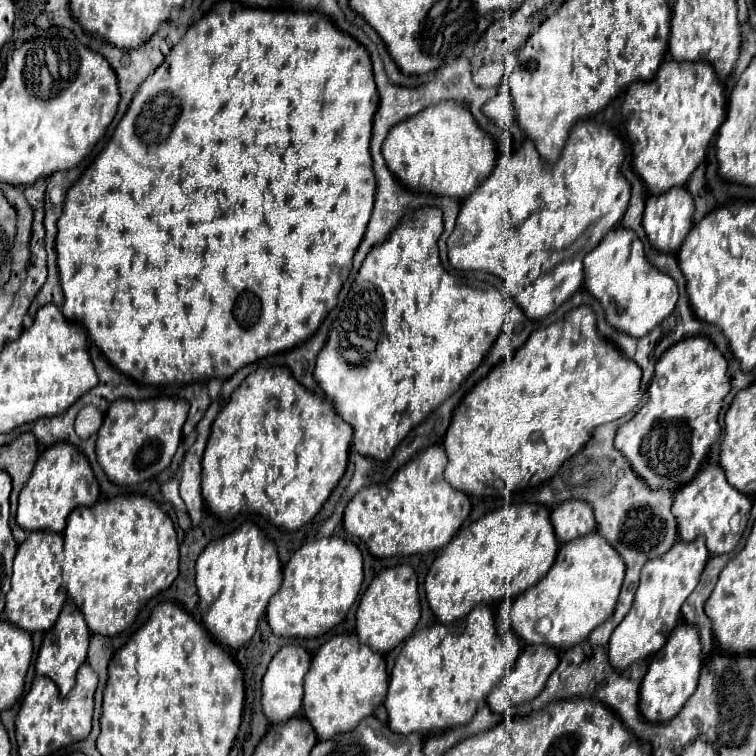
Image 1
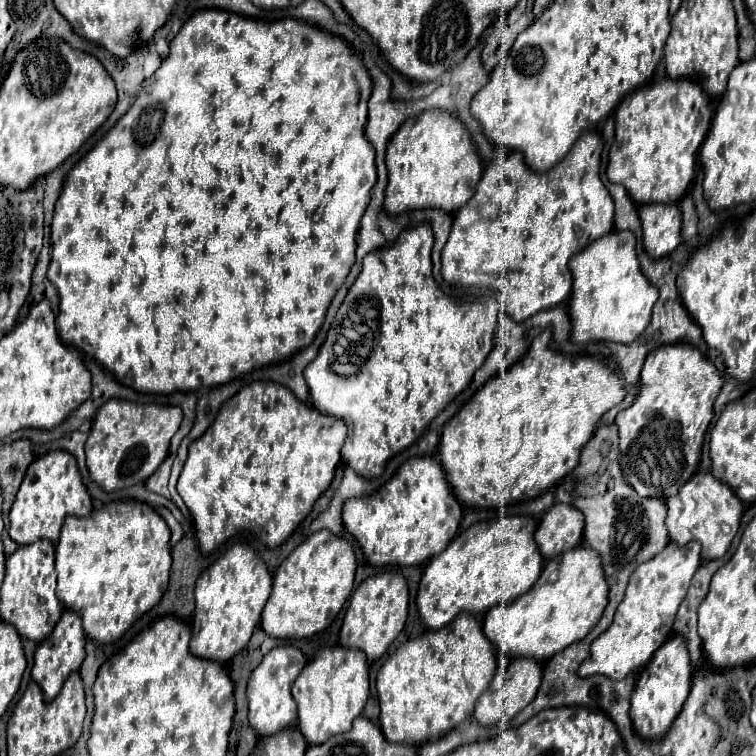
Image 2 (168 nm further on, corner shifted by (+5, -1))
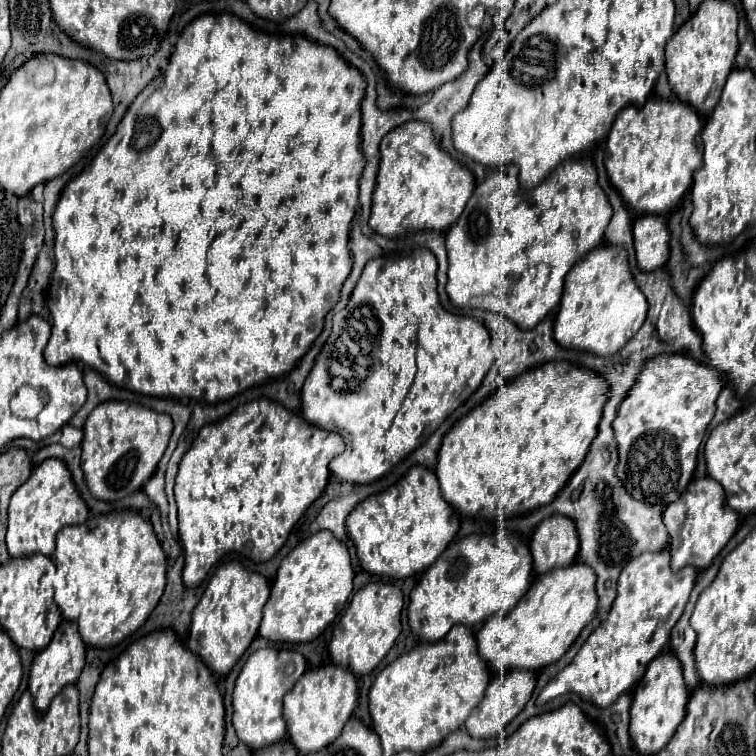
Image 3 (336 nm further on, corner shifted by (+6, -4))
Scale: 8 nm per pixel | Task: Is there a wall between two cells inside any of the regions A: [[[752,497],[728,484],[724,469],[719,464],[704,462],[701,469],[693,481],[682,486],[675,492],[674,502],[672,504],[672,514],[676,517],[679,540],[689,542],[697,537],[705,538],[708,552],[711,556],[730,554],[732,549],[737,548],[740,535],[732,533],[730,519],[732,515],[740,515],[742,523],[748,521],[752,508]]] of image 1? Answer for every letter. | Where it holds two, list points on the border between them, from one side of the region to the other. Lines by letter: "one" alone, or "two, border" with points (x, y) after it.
A: one

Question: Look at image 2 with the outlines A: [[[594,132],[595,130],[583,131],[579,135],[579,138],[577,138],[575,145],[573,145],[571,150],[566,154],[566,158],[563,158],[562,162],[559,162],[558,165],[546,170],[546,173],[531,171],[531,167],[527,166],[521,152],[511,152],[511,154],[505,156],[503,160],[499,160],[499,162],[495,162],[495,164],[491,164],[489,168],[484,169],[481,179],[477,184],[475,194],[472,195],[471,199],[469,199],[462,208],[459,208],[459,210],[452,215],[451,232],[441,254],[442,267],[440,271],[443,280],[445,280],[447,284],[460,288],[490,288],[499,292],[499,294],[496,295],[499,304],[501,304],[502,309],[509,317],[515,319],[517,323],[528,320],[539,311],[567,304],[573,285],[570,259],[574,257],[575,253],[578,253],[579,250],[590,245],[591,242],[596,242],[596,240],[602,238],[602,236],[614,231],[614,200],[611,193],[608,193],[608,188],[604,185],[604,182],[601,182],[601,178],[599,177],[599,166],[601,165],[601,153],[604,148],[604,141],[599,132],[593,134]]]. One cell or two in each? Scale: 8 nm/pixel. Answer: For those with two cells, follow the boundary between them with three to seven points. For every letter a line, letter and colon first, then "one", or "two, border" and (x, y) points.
A: one

